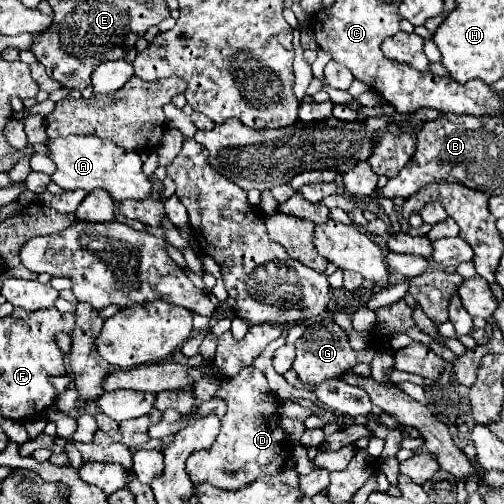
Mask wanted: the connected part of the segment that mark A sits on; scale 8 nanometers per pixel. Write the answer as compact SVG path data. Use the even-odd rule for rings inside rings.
M66 136L48 140L50 158L56 164L56 172L52 180L64 190L86 190L92 192L96 188L106 190L114 202L124 200L144 200L152 192L150 180L140 170L140 156L138 152L124 150L114 142L100 140L96 136Z

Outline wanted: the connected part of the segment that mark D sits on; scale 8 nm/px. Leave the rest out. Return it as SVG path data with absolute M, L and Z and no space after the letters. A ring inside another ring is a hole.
M252 366L242 368L234 378L222 380L216 396L226 400L228 412L222 418L222 428L212 448L196 452L186 460L186 474L190 476L190 480L194 484L210 482L226 490L240 490L258 478L272 478L282 472L284 462L290 458L288 440L278 422L280 400L268 388L264 374ZM228 470L236 470L236 474L230 478L222 474Z

